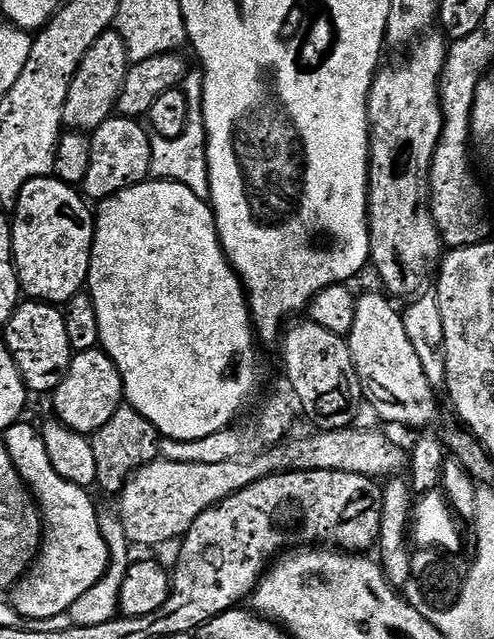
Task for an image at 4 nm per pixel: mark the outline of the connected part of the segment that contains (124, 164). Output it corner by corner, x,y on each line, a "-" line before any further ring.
115,114
95,128
89,137
91,157
89,159
87,177
80,185
85,199
90,202
101,202
108,197
141,184
151,175
150,163
152,162
151,133
137,119
130,119

